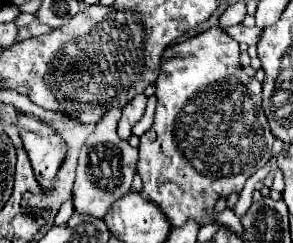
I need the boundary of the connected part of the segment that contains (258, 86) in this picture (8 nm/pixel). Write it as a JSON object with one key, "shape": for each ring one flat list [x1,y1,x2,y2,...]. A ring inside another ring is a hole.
{"shape":[[212,27,184,43,172,45,162,53,162,67,156,79,156,119,152,129,140,137,138,173,144,181,142,193,152,199,172,225,184,225,188,219,200,225,218,223,214,219,214,203,218,197,240,193,246,179,262,169,272,157,274,135,262,111,262,83,248,77,240,67,238,43]]}

